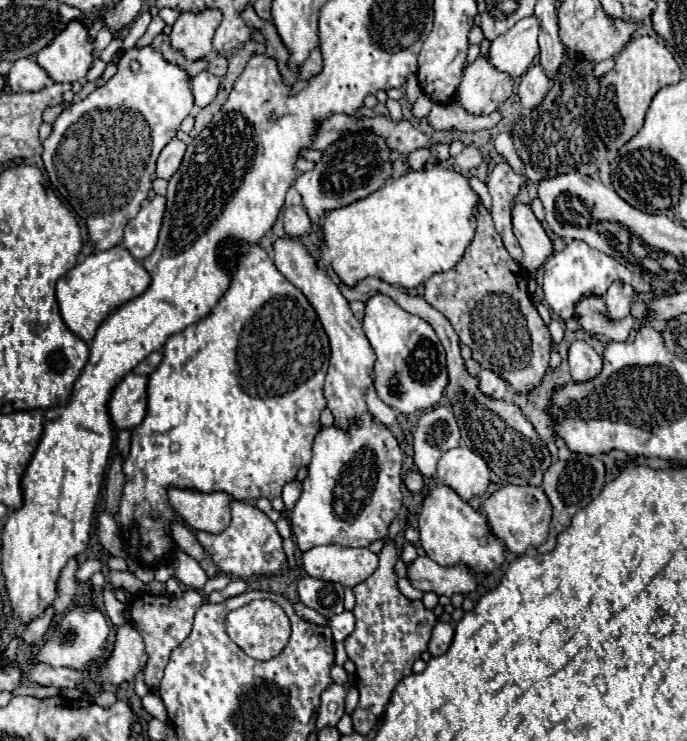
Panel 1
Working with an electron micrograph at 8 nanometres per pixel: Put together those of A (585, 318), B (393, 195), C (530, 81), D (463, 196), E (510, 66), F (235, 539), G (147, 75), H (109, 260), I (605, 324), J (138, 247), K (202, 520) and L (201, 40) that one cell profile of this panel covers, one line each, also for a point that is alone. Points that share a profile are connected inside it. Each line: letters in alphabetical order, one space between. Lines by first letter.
A I
B D
C
E
F
G
H
J
K
L

